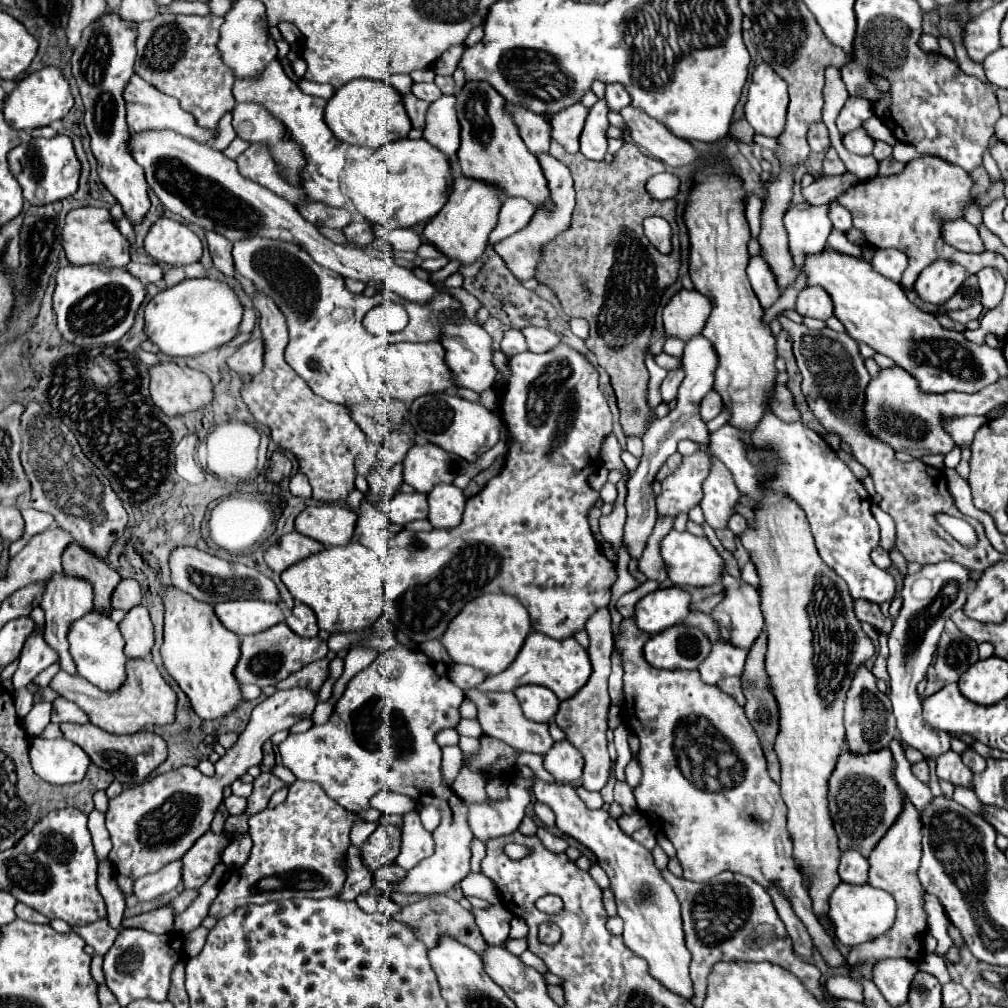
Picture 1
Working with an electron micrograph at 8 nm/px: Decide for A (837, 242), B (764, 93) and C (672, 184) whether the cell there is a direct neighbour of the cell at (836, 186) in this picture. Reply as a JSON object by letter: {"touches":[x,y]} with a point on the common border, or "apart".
{"A":"apart","B":"apart","C":"apart"}

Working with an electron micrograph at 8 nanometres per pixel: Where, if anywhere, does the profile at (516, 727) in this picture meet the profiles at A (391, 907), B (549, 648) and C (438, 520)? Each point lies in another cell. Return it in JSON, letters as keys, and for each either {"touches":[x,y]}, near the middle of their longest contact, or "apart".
{"A":"apart","B":{"touches":[493,690]},"C":"apart"}

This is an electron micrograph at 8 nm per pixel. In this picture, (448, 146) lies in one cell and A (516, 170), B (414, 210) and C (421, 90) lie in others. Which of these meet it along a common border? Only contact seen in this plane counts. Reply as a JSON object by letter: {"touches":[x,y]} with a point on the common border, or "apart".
{"A":{"touches":[459,128]},"B":{"touches":[439,150]},"C":{"touches":[437,99]}}

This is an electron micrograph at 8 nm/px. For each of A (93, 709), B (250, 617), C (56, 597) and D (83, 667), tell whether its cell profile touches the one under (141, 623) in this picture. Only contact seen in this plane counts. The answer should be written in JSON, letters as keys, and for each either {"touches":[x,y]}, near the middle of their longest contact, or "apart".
{"A":{"touches":[139,658]},"B":"apart","C":"apart","D":{"touches":[124,641]}}

